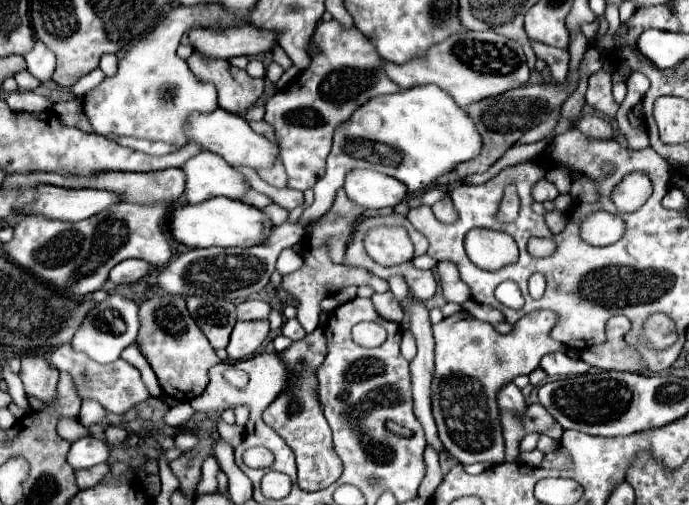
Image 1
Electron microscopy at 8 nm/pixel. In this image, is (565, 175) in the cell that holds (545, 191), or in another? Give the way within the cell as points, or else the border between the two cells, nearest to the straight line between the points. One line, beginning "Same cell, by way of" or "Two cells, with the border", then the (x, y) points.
Two cells, with the border (544, 179), (547, 179), (549, 182), (555, 184), (557, 190), (559, 190), (561, 194)

